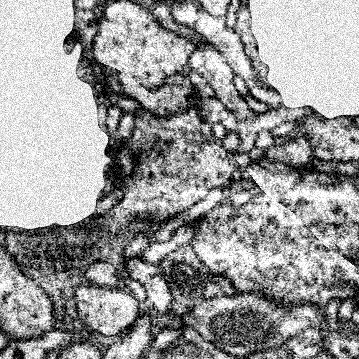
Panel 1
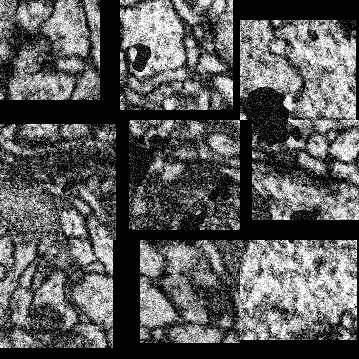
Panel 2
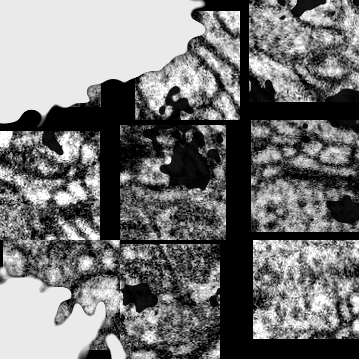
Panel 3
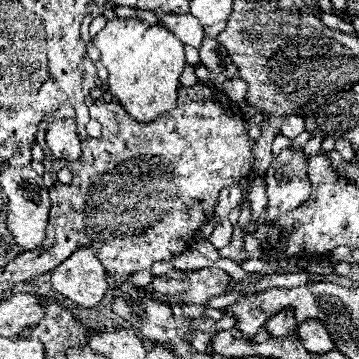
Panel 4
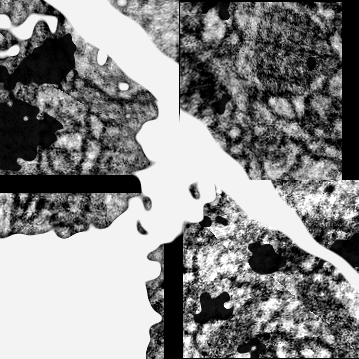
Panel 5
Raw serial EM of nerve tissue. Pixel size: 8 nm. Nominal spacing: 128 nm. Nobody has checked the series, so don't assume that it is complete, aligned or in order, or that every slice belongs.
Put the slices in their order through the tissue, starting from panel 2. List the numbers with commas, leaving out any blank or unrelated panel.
2, 3, 1, 5, 4

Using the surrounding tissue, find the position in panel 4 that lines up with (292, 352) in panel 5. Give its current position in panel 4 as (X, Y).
(290, 339)

